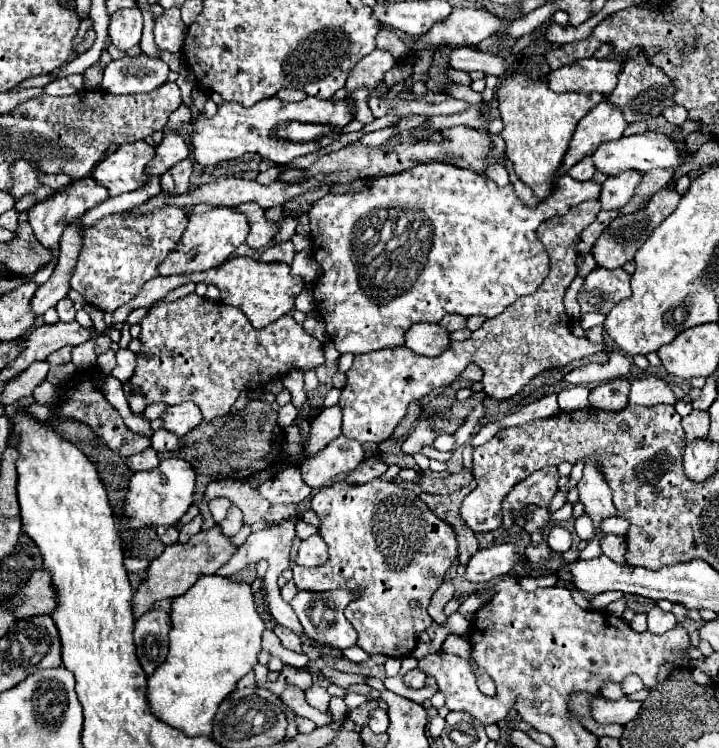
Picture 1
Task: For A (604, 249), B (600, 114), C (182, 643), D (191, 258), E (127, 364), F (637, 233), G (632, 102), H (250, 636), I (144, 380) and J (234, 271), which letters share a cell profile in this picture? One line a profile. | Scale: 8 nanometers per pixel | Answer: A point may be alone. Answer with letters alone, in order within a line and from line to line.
A F
B
C H
D
E
G
I
J

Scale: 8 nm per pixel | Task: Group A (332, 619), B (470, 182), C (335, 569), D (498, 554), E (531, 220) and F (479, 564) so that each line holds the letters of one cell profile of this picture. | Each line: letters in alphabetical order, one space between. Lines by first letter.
A
B E
C
D F

